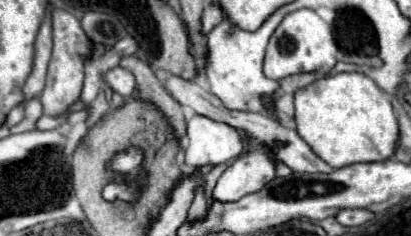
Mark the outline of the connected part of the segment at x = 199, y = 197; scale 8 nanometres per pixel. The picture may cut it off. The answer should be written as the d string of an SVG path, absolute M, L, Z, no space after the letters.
M199 185L199 187L195 187L195 197L193 197L193 203L191 203L191 209L189 209L189 217L201 219L205 215L205 209L207 209L207 199L205 199L205 191Z

